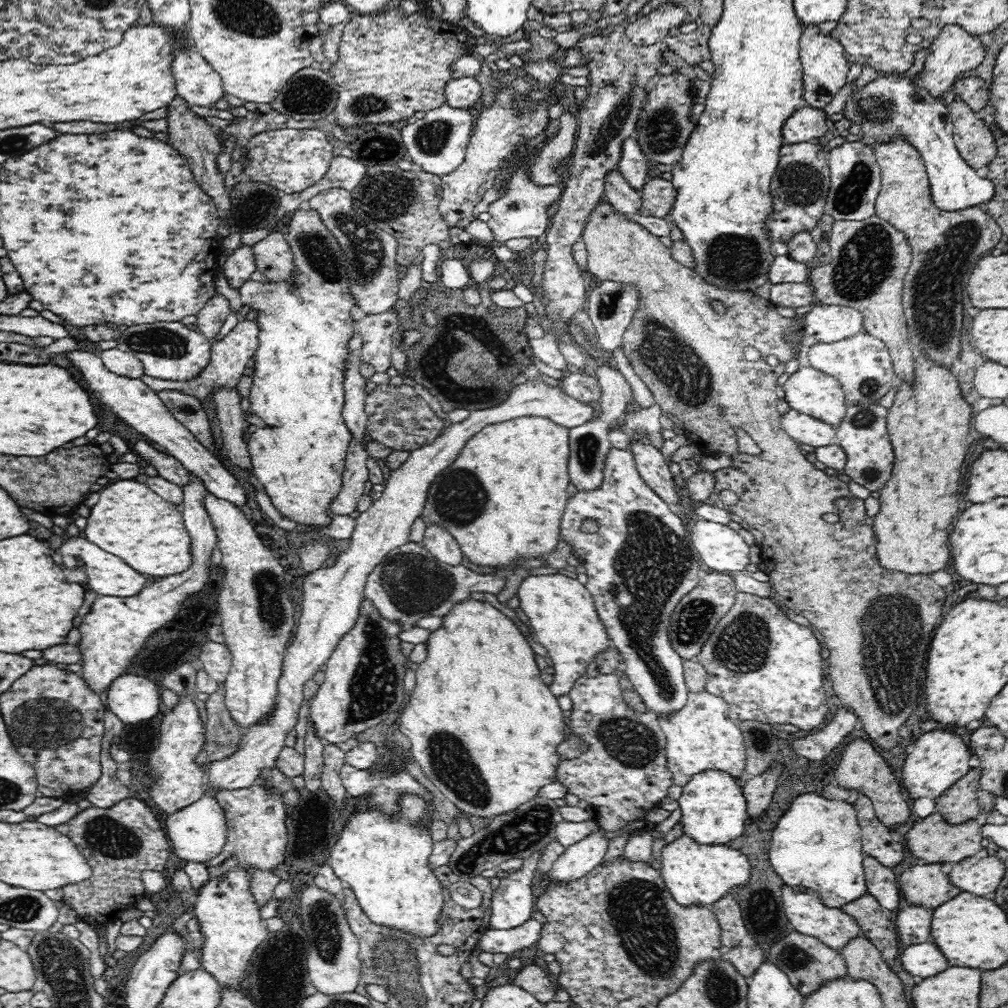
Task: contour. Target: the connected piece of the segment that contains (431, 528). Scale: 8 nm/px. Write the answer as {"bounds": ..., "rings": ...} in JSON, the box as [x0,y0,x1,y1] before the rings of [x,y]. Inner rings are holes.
{"bounds":[422,524,463,566],"rings":[[[428,524],[422,543],[435,560],[452,566],[462,562],[463,554],[460,543],[448,530],[437,524]]]}

